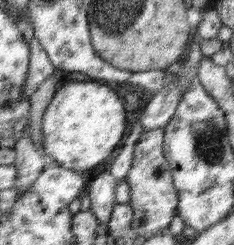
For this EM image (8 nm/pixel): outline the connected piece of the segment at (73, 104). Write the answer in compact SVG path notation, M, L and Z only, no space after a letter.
M98 82L65 83L54 93L42 118L42 142L46 156L52 157L64 168L80 172L98 166L112 154L124 136L128 122L122 101L114 90Z

